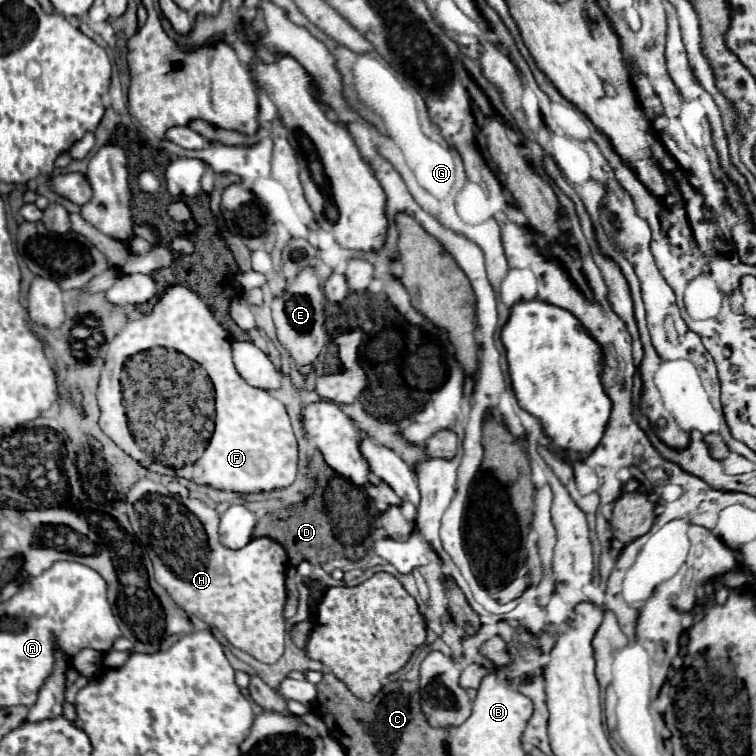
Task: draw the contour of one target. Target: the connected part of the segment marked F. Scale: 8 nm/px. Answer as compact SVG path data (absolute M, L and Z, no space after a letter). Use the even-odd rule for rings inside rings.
M170 286L166 294L158 300L150 314L134 314L130 320L110 342L106 364L100 376L98 386L98 404L102 410L100 426L102 430L136 462L154 470L158 474L182 476L194 480L196 484L208 484L218 490L232 490L232 492L264 492L286 488L296 478L296 462L298 462L298 444L292 432L290 418L286 408L280 400L272 398L266 390L250 386L234 368L232 362L232 338L230 334L216 322L208 306L186 286ZM154 346L174 348L188 358L196 360L210 376L214 390L216 390L216 430L210 438L210 444L202 458L198 458L192 466L182 466L178 470L162 466L148 458L128 428L126 410L122 404L122 390L120 390L120 370L126 358L150 350Z

